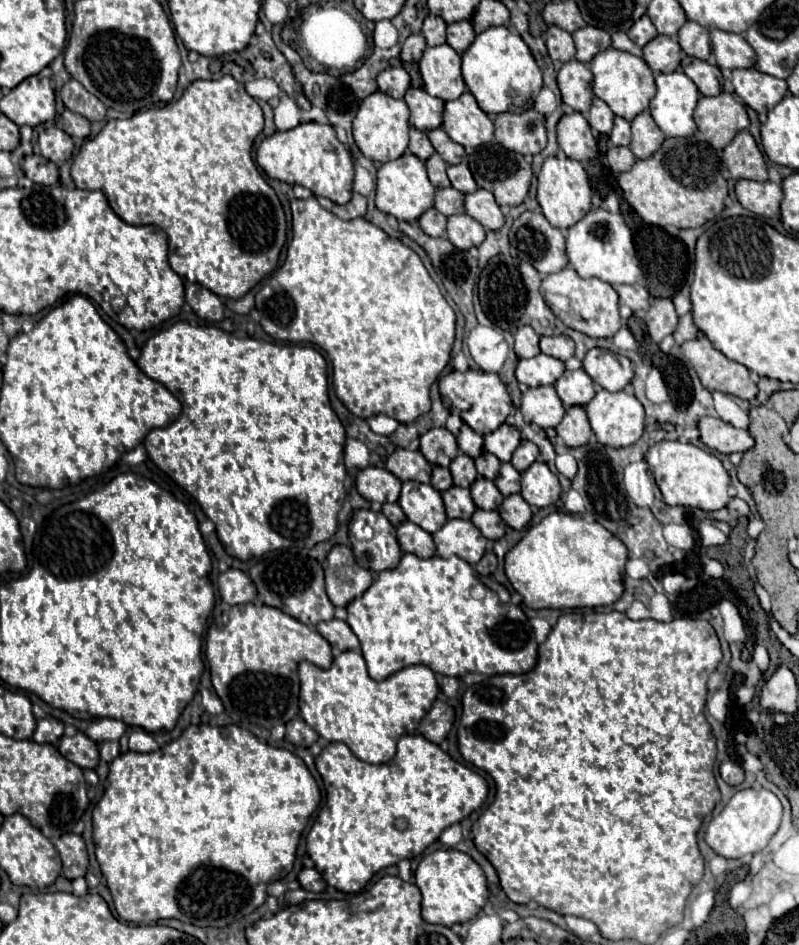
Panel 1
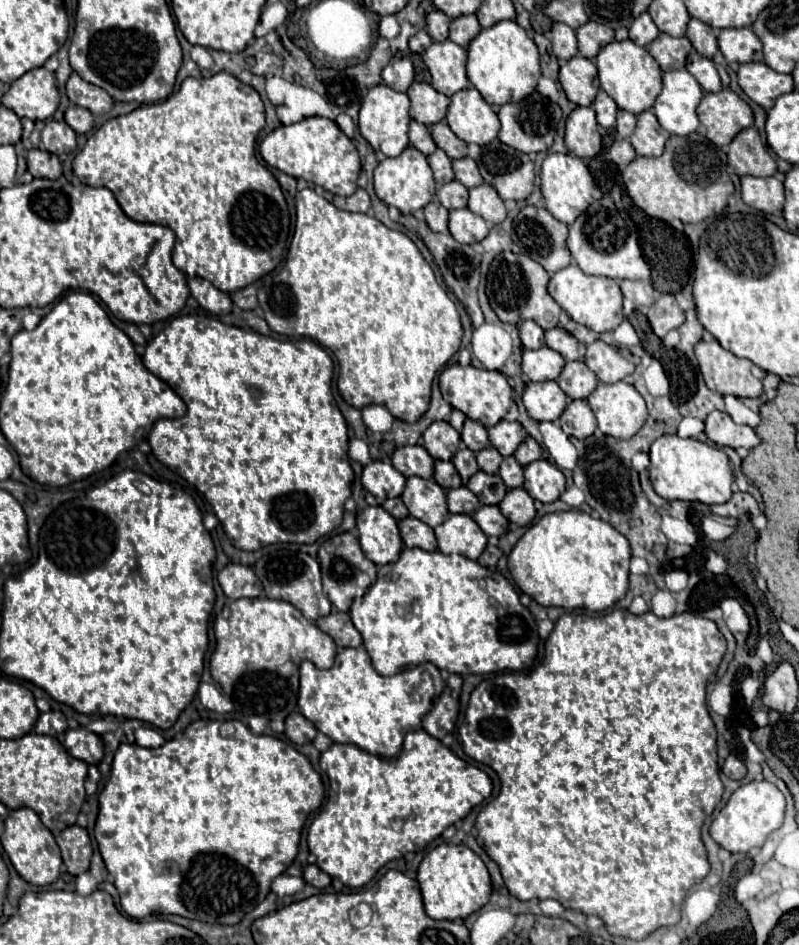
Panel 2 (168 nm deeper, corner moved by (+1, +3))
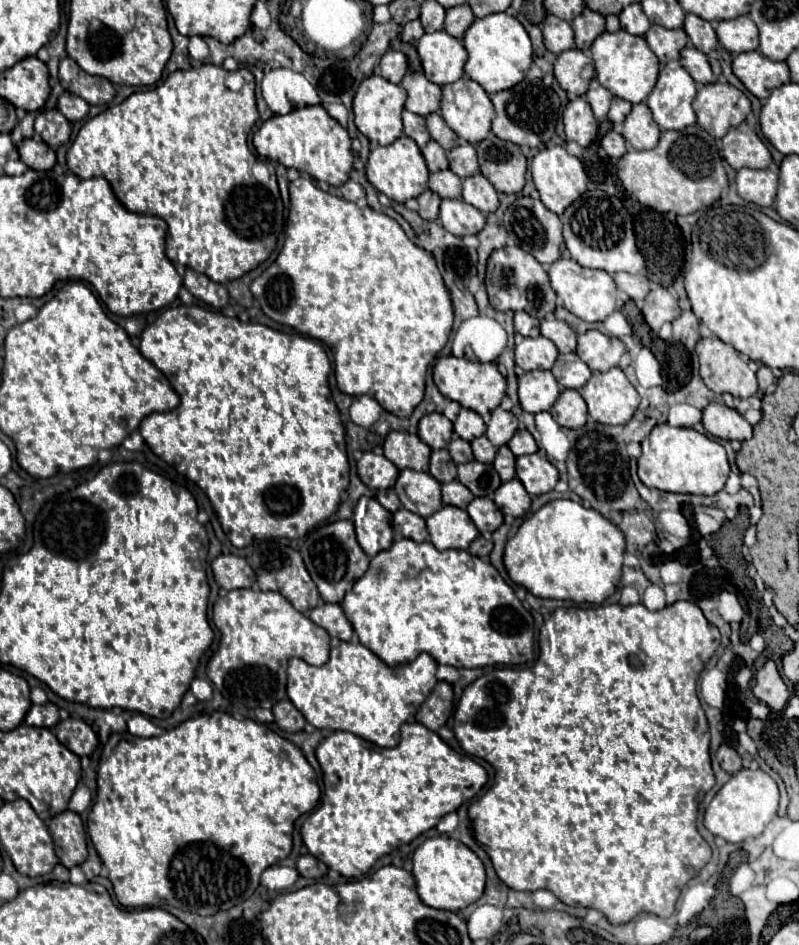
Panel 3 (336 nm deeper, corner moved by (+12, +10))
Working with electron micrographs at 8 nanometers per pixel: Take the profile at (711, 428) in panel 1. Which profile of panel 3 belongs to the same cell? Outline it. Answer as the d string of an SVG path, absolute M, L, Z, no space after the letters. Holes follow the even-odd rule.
M708 404L702 410L704 430L716 438L724 440L748 440L752 438L752 426L744 420L742 414L724 406L724 404Z

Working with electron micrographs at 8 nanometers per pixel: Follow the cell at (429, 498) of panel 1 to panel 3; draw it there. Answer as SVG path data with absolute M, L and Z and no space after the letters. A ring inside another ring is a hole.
M402 470L394 486L402 506L422 518L432 516L442 508L440 482L434 480L428 472Z

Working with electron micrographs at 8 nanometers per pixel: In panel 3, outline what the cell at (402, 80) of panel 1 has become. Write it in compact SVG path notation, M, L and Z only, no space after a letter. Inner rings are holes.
M388 50L380 60L380 76L392 84L398 84L408 70L408 60L398 50Z

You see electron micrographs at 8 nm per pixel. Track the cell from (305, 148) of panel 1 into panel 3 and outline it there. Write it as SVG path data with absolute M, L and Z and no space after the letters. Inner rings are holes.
M320 104L304 106L284 116L272 116L256 130L252 144L260 158L276 160L286 168L306 172L316 180L328 182L330 186L342 186L354 164L352 140L346 128L342 128Z

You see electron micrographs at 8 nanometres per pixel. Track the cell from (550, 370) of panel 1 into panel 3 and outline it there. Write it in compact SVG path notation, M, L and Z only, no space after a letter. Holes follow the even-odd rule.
M544 336L524 338L516 346L516 364L522 370L550 370L556 362L556 356L556 346Z

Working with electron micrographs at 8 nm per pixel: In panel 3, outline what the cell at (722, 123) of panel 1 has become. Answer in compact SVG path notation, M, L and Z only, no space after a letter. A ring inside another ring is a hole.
M712 82L698 88L692 108L698 124L714 138L722 138L728 128L742 124L750 114L750 100L728 82Z

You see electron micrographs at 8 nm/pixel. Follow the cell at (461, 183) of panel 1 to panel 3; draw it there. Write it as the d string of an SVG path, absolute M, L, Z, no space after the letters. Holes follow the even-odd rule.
M460 144L452 150L446 152L448 162L450 162L450 170L458 176L458 178L468 178L472 174L478 172L478 160L476 160L476 150L472 144Z

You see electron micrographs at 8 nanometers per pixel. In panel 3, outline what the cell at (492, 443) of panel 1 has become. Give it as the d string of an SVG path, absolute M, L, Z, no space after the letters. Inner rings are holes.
M496 408L492 412L492 420L488 422L486 428L486 438L496 446L504 446L508 444L508 440L514 436L514 432L518 430L518 418L512 412L506 412L502 408Z

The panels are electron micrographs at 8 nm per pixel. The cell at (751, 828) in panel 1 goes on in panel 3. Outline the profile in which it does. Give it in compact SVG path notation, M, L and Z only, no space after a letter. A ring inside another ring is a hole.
M742 768L738 774L732 774L732 778L718 790L718 794L712 798L710 806L704 814L704 826L718 838L738 844L746 838L760 836L766 828L766 824L776 816L778 812L778 786L776 782L762 770L746 770Z

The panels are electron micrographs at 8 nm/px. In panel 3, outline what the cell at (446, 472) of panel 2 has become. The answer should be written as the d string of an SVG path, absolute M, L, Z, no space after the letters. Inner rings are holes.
M436 450L430 456L430 474L438 482L452 482L456 480L456 464L452 462L448 450Z

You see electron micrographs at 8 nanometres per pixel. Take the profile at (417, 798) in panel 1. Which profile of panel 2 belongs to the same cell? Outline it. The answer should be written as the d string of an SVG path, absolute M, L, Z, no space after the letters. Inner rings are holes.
M409 731L403 743L403 751L397 757L377 757L357 745L333 743L321 753L321 769L329 775L327 805L309 825L309 851L317 857L319 869L337 877L347 887L360 888L367 885L375 873L389 861L423 849L447 827L467 817L467 813L483 803L493 789L493 783L485 771L459 759L439 739L427 731Z

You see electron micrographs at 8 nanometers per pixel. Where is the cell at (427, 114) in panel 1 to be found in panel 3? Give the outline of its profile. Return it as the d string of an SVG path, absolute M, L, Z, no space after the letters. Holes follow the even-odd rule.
M408 72L400 86L406 90L408 98L406 98L406 110L420 114L420 116L428 116L432 112L440 110L440 86L432 84L430 80L426 80L424 74L418 72Z

